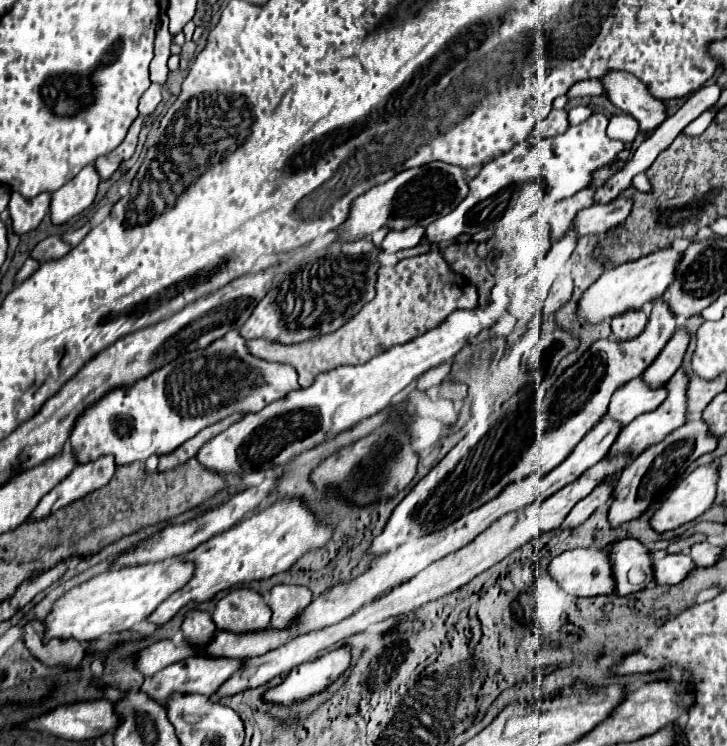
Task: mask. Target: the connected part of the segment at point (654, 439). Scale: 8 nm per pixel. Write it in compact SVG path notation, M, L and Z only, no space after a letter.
M680 367L674 377L666 383L668 387L668 397L666 401L660 405L660 409L654 409L652 413L644 413L640 417L636 417L630 425L626 425L626 429L622 429L620 437L616 439L616 443L612 445L608 457L612 457L614 453L632 453L632 455L638 455L642 453L644 449L648 449L650 445L654 443L660 443L668 433L672 433L674 429L678 429L680 425L686 423L686 387L688 387L688 381L690 381L690 375L684 367Z

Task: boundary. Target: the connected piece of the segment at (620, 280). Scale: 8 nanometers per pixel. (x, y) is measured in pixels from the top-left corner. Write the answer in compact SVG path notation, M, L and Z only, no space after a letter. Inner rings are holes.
M672 247L664 251L650 253L638 261L624 263L620 267L608 269L602 273L602 277L584 293L584 297L578 303L578 319L582 323L598 323L612 319L628 309L640 309L646 301L654 301L656 297L662 297L668 285L672 283L672 277L676 273L676 265L680 263L682 253L674 251Z

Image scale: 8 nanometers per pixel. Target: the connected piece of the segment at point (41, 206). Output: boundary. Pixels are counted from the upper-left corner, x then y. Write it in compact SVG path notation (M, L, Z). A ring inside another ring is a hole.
M12 193L12 199L8 203L10 219L12 219L12 231L16 235L24 235L40 225L44 215L50 207L50 193L40 193L34 199L26 199L20 193Z

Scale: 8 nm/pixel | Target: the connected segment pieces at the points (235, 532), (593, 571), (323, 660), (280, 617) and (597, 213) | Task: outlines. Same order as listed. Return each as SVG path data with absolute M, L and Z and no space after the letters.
M300 499L278 501L262 511L256 511L248 519L242 519L236 525L232 525L222 535L216 535L210 541L198 545L194 551L186 553L184 561L196 563L192 579L188 581L188 585L184 585L184 589L176 591L172 597L168 597L168 601L158 605L156 613L148 617L148 623L160 627L192 601L204 603L220 591L228 591L238 585L262 581L276 573L282 573L290 569L306 551L326 545L330 537L332 529L318 525L314 515L302 505Z
M572 549L550 563L552 579L570 595L596 597L614 593L612 563L606 551Z
M338 647L322 655L320 659L312 659L308 663L294 667L290 675L284 679L284 683L264 693L264 699L268 703L280 703L280 705L306 699L322 691L326 685L330 685L348 667L350 667L350 649Z
M276 585L270 591L270 609L272 609L272 627L288 629L296 617L312 601L312 593L300 585Z
M620 195L608 205L592 205L582 209L574 217L574 225L580 235L600 235L622 225L630 215L628 211L632 211L632 199Z

